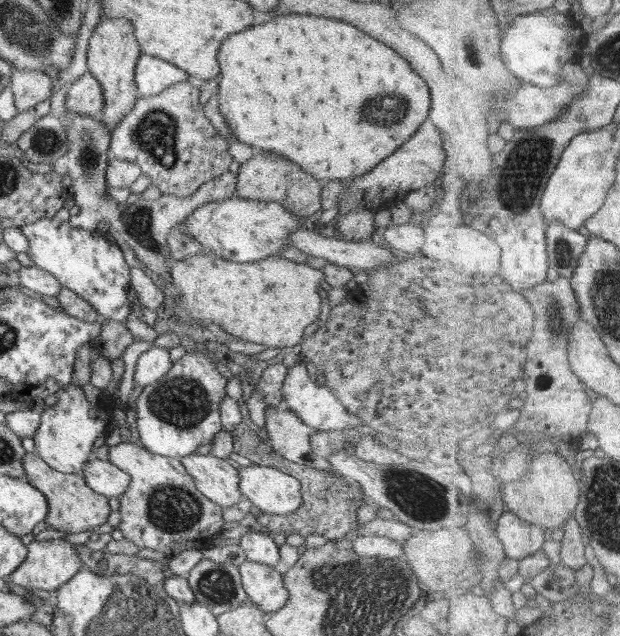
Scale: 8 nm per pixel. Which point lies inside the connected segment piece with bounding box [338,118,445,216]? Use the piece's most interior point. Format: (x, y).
(418, 163)

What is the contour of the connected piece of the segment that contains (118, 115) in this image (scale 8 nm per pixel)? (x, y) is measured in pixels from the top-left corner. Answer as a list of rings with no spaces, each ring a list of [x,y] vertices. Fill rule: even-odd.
[[[101,14],[100,23],[94,28],[90,36],[90,45],[87,50],[87,66],[94,78],[100,82],[104,107],[100,120],[111,130],[118,121],[130,113],[134,104],[138,102],[137,84],[135,81],[135,68],[141,55],[141,46],[134,36],[134,26],[126,18],[108,18]]]

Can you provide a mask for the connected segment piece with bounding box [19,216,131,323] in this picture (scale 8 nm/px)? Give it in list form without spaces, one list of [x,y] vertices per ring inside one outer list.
[[[56,216],[26,222],[19,225],[19,229],[30,243],[26,253],[32,262],[53,274],[62,286],[87,300],[102,318],[126,322],[130,314],[127,292],[131,274],[118,245],[110,243],[97,230],[74,228],[69,221]]]

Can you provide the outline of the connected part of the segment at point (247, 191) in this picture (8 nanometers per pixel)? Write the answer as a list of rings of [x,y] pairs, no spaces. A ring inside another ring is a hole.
[[[262,152],[240,165],[234,195],[248,200],[279,202],[297,217],[307,218],[321,209],[321,187],[316,178],[306,174],[289,158]]]

